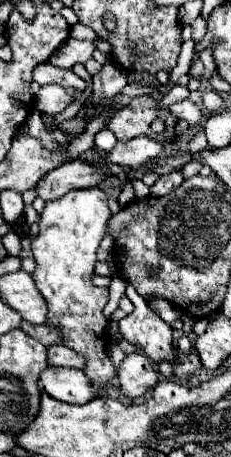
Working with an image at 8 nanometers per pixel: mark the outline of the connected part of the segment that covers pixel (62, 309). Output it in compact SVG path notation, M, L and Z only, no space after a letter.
M73 189L61 199L45 205L39 219L41 231L31 245L37 263L33 279L49 305L47 325L57 325L63 331L63 345L87 355L87 365L83 371L87 373L99 395L105 395L103 385L115 373L105 347L107 319L103 317L103 307L109 301L109 289L95 286L89 279L93 277L95 253L105 237L109 217L111 211L107 207L107 193L103 189Z

